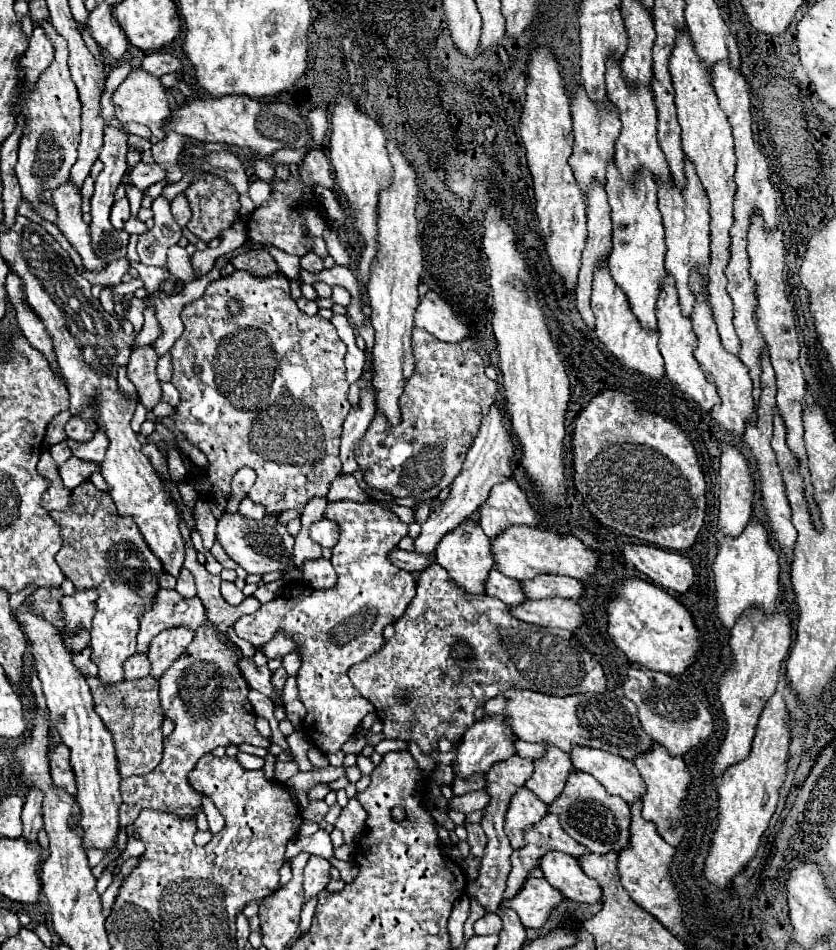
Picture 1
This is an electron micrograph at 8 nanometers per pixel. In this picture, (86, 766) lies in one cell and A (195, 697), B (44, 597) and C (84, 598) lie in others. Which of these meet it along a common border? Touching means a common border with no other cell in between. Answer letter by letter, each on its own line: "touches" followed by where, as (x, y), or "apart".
A: touches (118, 822)
B: touches (41, 616)
C: touches (63, 643)

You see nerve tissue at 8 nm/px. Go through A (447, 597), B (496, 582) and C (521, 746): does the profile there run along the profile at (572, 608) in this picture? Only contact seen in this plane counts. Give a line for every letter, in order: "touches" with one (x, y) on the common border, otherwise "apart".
A: touches (535, 624)
B: touches (518, 603)
C: apart

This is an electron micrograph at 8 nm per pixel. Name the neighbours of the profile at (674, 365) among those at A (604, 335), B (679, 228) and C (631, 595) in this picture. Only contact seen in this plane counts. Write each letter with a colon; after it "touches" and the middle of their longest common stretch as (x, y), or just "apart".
A: touches (661, 354)
B: touches (678, 298)
C: apart

